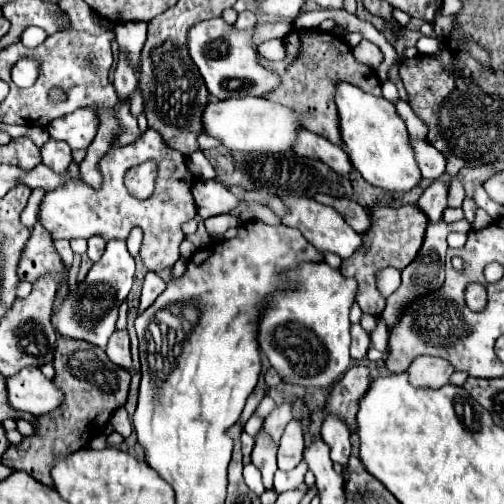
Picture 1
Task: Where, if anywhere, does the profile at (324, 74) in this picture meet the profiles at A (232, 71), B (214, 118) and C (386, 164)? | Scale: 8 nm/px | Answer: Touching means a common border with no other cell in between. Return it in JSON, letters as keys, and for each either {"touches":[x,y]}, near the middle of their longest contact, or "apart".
{"A":{"touches":[275,71]},"B":{"touches":[289,107]},"C":{"touches":[337,108]}}

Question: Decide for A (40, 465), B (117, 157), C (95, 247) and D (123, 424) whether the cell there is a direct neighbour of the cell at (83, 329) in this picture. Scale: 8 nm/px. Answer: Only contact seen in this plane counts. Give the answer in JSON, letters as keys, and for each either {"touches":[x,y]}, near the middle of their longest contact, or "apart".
{"A":{"touches":[82,340]},"B":{"touches":[117,238]},"C":{"touches":[103,253]},"D":"apart"}

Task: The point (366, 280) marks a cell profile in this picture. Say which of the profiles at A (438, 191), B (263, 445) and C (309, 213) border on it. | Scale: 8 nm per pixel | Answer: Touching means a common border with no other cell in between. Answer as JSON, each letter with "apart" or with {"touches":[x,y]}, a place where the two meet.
{"A":{"touches":[423,212]},"B":"apart","C":{"touches":[356,251]}}

